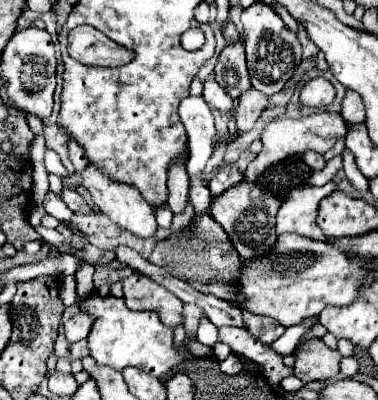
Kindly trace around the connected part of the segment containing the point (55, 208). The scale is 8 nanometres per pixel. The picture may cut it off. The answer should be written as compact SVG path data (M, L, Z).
M48 191L46 193L46 199L44 199L44 207L50 215L66 215L66 219L72 215L72 211L64 205L64 201L54 193L54 191Z

